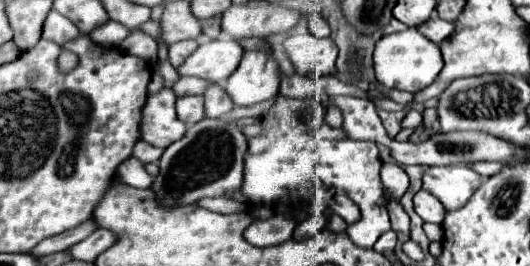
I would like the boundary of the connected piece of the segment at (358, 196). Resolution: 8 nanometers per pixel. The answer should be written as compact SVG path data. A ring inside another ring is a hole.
M286 134L286 138L278 138L266 152L256 156L250 154L244 158L242 194L248 196L252 204L268 204L280 198L282 190L284 196L285 189L291 190L296 184L308 184L318 178L325 185L344 190L358 204L362 220L348 225L346 232L356 246L372 248L382 232L392 230L388 210L384 204L380 166L382 160L378 156L378 148L374 142L346 140L344 146L322 138L308 138L302 142L296 140L294 134Z

